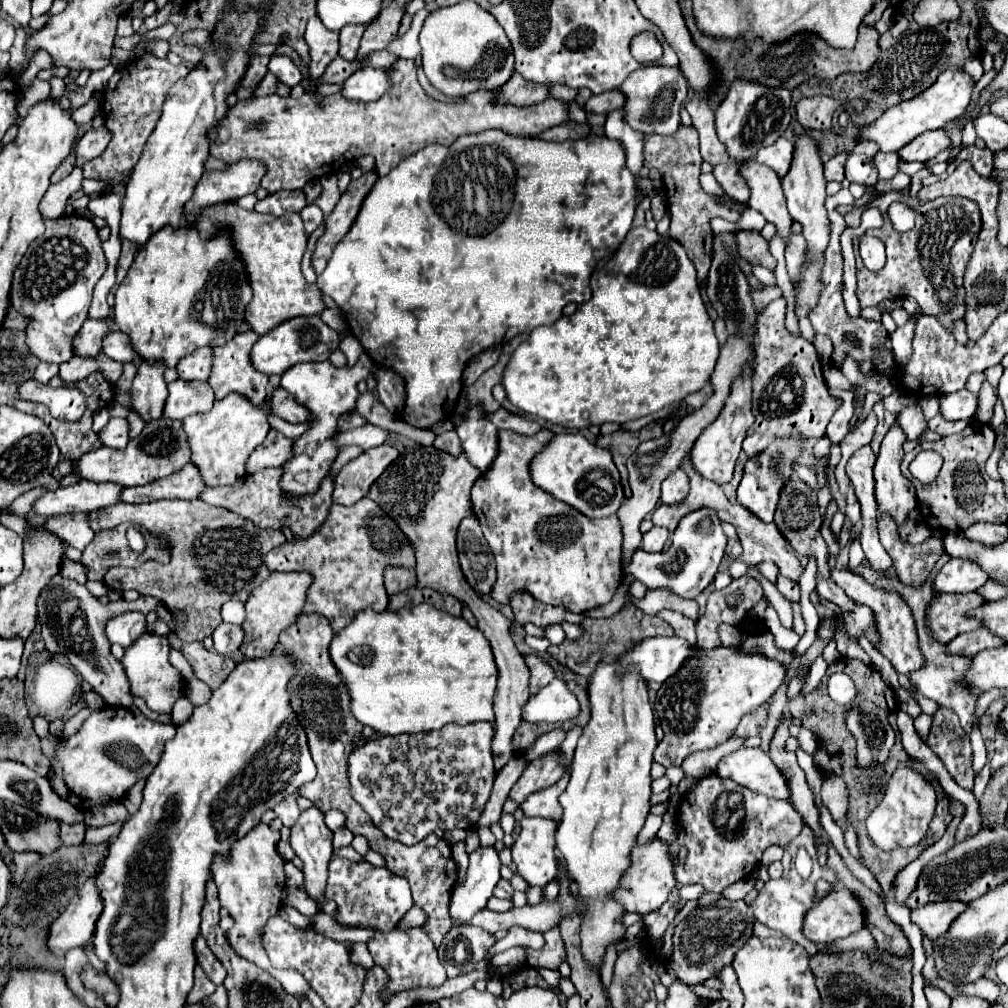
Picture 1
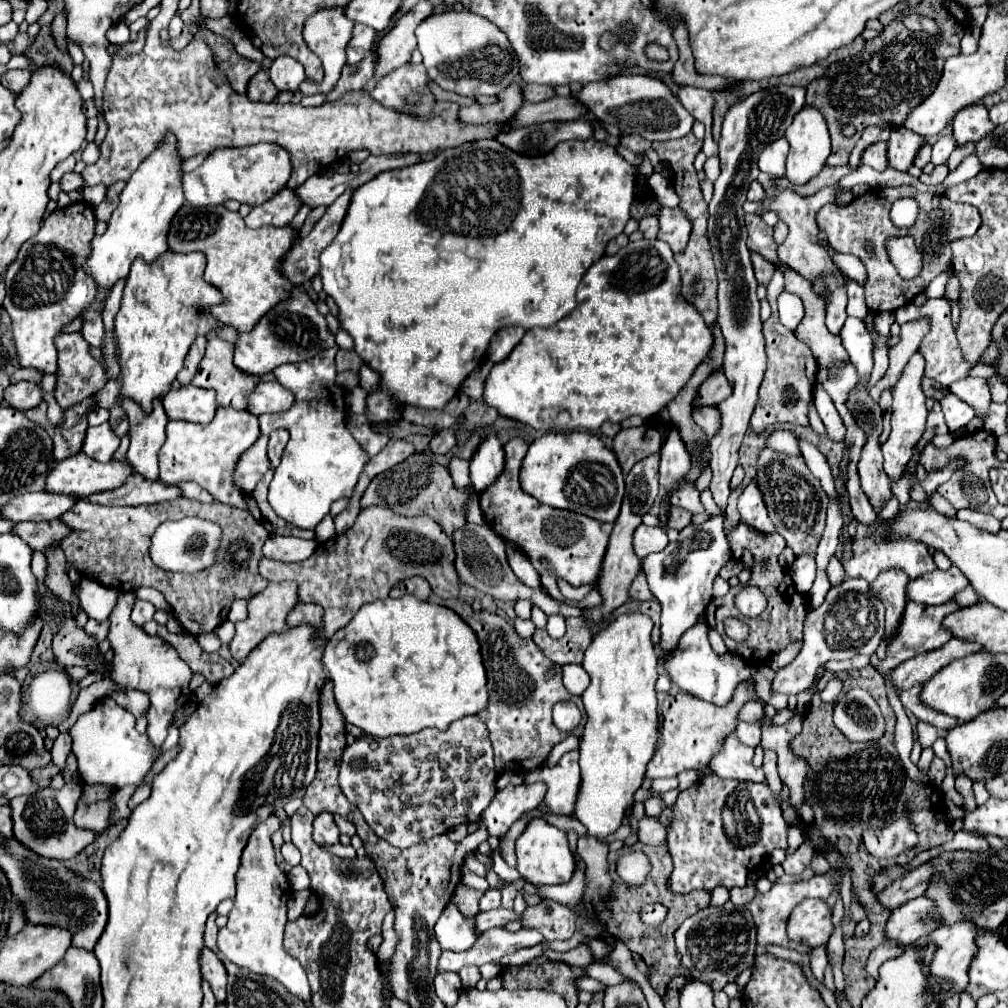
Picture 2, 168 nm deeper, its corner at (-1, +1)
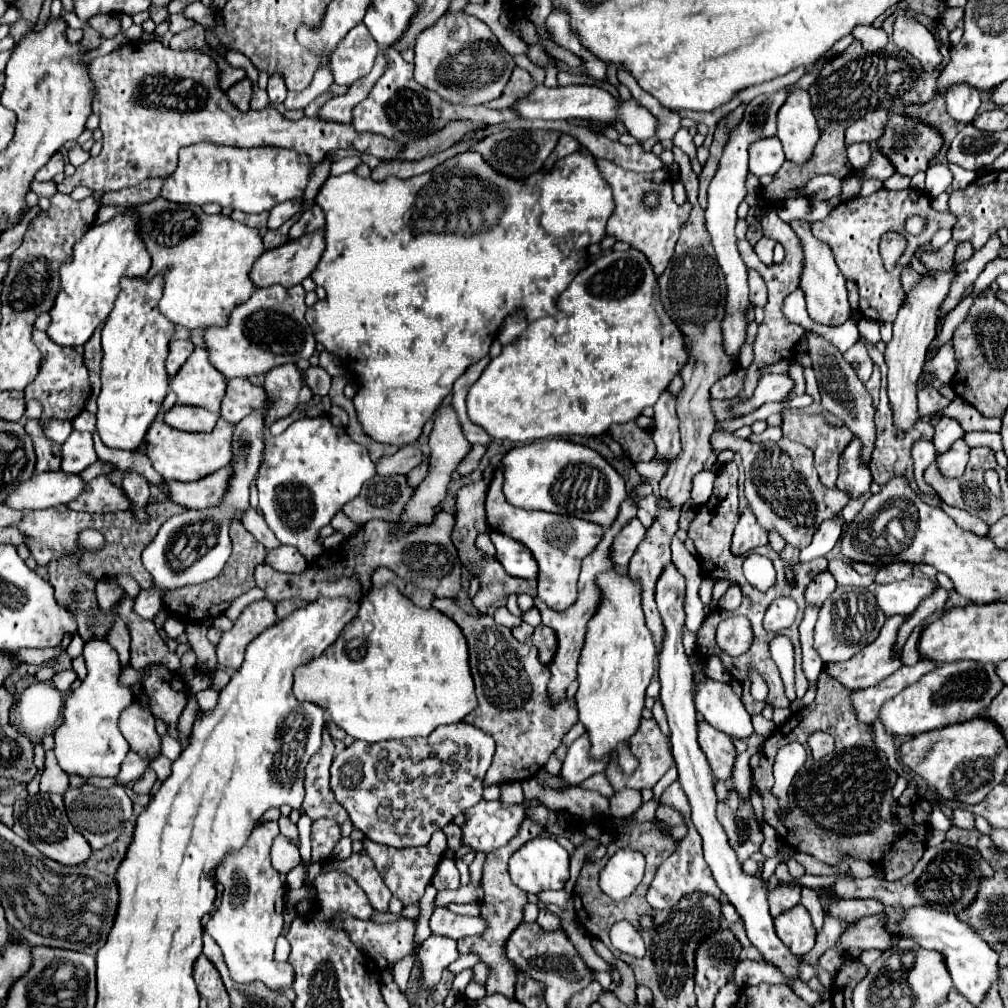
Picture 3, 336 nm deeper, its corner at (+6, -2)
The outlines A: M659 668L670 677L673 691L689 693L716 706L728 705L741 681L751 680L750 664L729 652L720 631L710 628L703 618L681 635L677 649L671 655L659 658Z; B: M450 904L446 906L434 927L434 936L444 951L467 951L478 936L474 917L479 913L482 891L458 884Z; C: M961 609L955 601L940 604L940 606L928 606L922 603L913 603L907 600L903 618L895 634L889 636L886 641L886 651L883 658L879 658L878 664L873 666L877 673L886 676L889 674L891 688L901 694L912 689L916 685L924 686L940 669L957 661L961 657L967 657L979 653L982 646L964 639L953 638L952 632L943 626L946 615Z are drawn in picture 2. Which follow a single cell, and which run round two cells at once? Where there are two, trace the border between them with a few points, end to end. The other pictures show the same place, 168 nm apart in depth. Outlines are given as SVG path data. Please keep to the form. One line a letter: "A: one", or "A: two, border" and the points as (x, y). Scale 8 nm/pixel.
A: two, border (709, 627), (707, 629), (707, 637), (711, 648), (721, 655), (728, 652)
B: two, border (450, 902), (452, 901), (456, 905), (465, 918), (473, 918)
C: two, border (952, 638), (936, 648), (904, 660), (888, 673)

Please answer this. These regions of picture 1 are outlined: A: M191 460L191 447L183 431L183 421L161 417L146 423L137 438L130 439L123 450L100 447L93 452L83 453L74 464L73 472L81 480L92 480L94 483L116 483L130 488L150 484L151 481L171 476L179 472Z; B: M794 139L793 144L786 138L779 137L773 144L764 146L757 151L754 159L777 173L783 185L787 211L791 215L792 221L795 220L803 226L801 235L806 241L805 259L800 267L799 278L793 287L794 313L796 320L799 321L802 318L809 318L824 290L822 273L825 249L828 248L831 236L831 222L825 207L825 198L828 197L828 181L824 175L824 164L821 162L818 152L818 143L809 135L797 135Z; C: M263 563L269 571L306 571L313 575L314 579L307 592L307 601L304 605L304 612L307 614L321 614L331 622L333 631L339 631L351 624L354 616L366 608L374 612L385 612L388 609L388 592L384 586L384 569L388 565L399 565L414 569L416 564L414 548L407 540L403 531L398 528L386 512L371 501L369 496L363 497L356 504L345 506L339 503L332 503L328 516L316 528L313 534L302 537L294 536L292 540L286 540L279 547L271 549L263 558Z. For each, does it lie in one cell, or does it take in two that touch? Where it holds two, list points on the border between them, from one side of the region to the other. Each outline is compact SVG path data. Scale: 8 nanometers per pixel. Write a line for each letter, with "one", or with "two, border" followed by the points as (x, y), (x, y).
A: one
B: two, border (794, 144), (790, 167), (782, 179)
C: one

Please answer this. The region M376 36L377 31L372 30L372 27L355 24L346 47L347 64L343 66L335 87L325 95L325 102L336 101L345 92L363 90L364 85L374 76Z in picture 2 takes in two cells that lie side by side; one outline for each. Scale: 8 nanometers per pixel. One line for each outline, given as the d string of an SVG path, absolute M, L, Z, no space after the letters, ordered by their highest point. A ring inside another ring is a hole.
M355 24L352 37L346 47L347 64L357 65L368 57L374 49L376 36L377 31L372 30L372 27Z
M372 49L368 57L357 65L346 64L341 71L341 77L329 93L327 93L325 102L333 102L340 99L345 92L361 91L364 85L374 76L375 68L375 50Z

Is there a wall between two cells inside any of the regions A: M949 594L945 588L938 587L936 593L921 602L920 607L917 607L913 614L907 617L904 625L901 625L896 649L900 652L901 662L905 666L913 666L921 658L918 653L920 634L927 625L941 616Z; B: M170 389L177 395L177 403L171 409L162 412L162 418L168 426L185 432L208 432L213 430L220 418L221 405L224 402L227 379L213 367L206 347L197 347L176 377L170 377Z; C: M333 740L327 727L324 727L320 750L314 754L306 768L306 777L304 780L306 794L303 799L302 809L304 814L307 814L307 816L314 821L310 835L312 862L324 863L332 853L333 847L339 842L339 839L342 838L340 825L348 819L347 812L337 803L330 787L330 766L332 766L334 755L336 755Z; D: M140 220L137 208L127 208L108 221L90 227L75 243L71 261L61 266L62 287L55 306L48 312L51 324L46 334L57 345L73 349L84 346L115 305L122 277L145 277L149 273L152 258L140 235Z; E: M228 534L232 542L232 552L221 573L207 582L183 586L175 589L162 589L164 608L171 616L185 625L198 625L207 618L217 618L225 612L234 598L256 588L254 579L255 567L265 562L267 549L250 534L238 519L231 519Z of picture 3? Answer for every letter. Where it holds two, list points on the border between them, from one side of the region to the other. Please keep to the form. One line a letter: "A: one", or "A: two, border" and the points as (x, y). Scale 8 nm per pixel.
A: two, border (941, 613), (934, 611), (918, 624), (909, 634), (900, 652)
B: two, border (177, 403), (200, 405), (219, 414)
C: two, border (313, 820), (319, 817), (329, 817), (335, 819), (340, 824)
D: one
E: one

